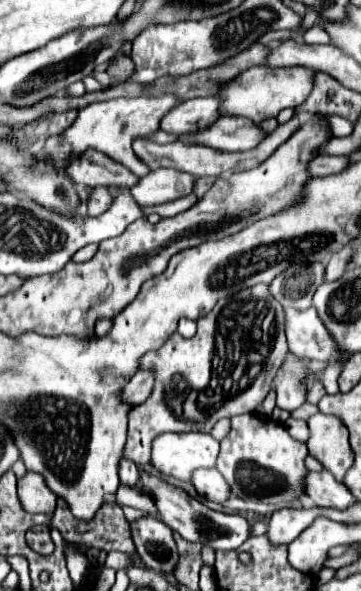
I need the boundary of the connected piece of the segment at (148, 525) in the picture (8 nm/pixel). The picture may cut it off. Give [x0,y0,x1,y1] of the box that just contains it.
[132,517,178,575]

